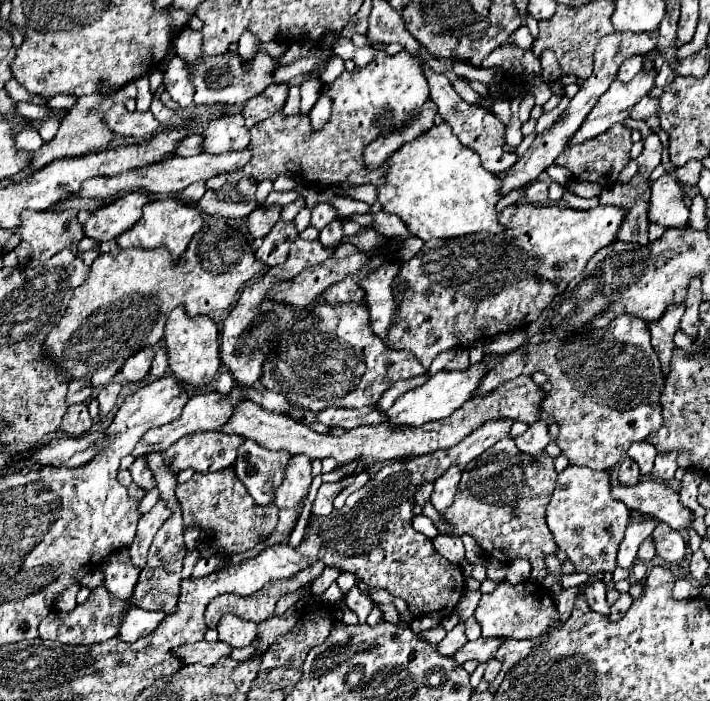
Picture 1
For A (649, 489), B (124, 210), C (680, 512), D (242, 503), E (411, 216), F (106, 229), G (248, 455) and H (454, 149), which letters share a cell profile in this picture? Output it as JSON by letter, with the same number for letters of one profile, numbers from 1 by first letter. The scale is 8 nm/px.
{"A":1,"B":2,"C":1,"D":3,"E":4,"F":2,"G":5,"H":4}

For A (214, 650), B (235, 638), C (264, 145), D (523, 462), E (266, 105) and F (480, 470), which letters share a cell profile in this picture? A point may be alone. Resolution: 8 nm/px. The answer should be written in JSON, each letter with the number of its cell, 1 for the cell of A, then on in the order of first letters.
{"A":1,"B":2,"C":3,"D":4,"E":5,"F":4}

